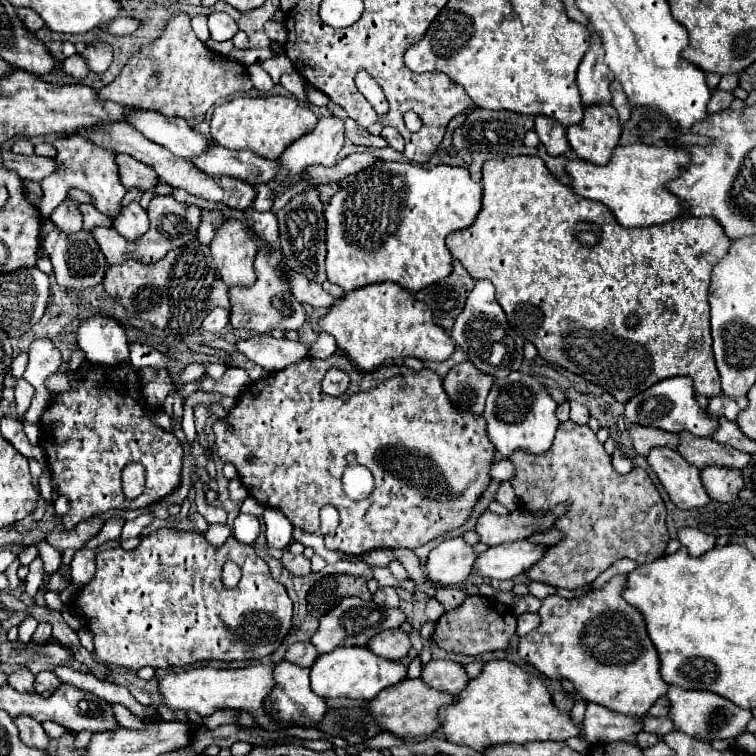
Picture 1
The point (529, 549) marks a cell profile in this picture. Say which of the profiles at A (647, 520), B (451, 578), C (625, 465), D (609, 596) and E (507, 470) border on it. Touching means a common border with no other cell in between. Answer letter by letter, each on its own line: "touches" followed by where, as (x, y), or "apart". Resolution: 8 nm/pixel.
A: touches (536, 563)
B: touches (472, 564)
C: apart
D: apart
E: apart

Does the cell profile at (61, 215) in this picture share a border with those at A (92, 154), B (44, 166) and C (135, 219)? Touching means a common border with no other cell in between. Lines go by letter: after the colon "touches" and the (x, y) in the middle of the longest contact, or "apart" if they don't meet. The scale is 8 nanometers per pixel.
A: touches (57, 206)
B: apart
C: apart

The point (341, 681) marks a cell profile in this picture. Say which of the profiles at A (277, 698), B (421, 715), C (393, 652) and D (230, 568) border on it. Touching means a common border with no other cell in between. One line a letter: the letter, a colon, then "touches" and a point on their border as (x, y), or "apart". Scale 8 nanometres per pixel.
A: touches (313, 690)
B: touches (386, 688)
C: touches (380, 656)
D: apart

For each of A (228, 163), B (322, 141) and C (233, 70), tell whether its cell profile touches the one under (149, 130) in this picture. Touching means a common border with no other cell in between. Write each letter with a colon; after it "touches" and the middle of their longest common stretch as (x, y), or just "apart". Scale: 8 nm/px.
A: touches (201, 152)
B: apart
C: touches (165, 115)

